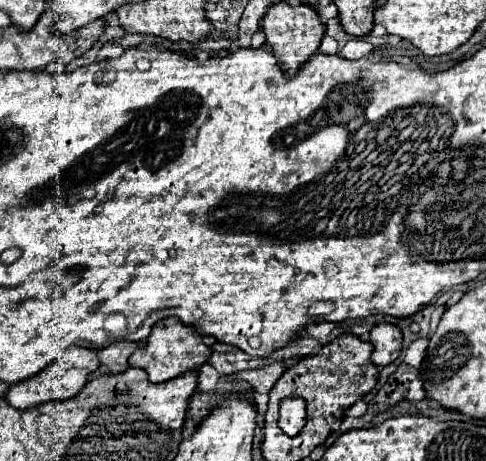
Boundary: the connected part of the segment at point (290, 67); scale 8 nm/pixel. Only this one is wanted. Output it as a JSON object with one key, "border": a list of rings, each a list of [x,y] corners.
{"border":[[[286,1],[274,3],[268,13],[262,17],[262,29],[266,33],[266,47],[276,55],[278,65],[282,71],[286,71],[290,77],[298,73],[300,65],[308,61],[310,55],[314,55],[320,47],[322,35],[324,35],[324,23],[320,21],[320,15],[310,5],[290,5]]]}

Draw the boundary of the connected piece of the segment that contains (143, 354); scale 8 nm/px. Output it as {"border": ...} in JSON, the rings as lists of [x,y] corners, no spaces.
{"border":[[[166,317],[158,325],[154,325],[146,347],[138,349],[130,357],[132,367],[140,367],[148,373],[150,383],[162,383],[174,379],[186,371],[198,371],[210,357],[210,347],[202,341],[202,335],[190,325],[184,325],[178,317]]]}

